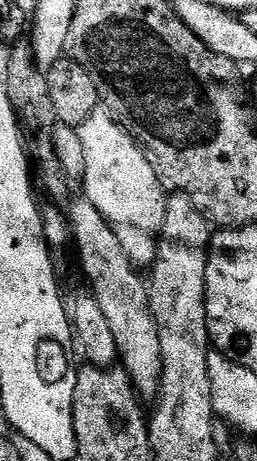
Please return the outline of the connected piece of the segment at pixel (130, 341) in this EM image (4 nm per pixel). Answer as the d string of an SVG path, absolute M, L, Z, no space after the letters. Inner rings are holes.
M80 195L69 209L66 216L70 226L70 237L80 248L80 265L86 276L92 280L91 296L95 297L110 331L114 334L116 356L119 364L128 372L128 379L133 389L141 398L155 398L160 392L160 376L164 370L161 343L158 339L158 327L152 314L152 300L148 298L149 286L139 277L137 266L122 251L118 243L116 230L101 215L98 207L90 203L87 197Z

